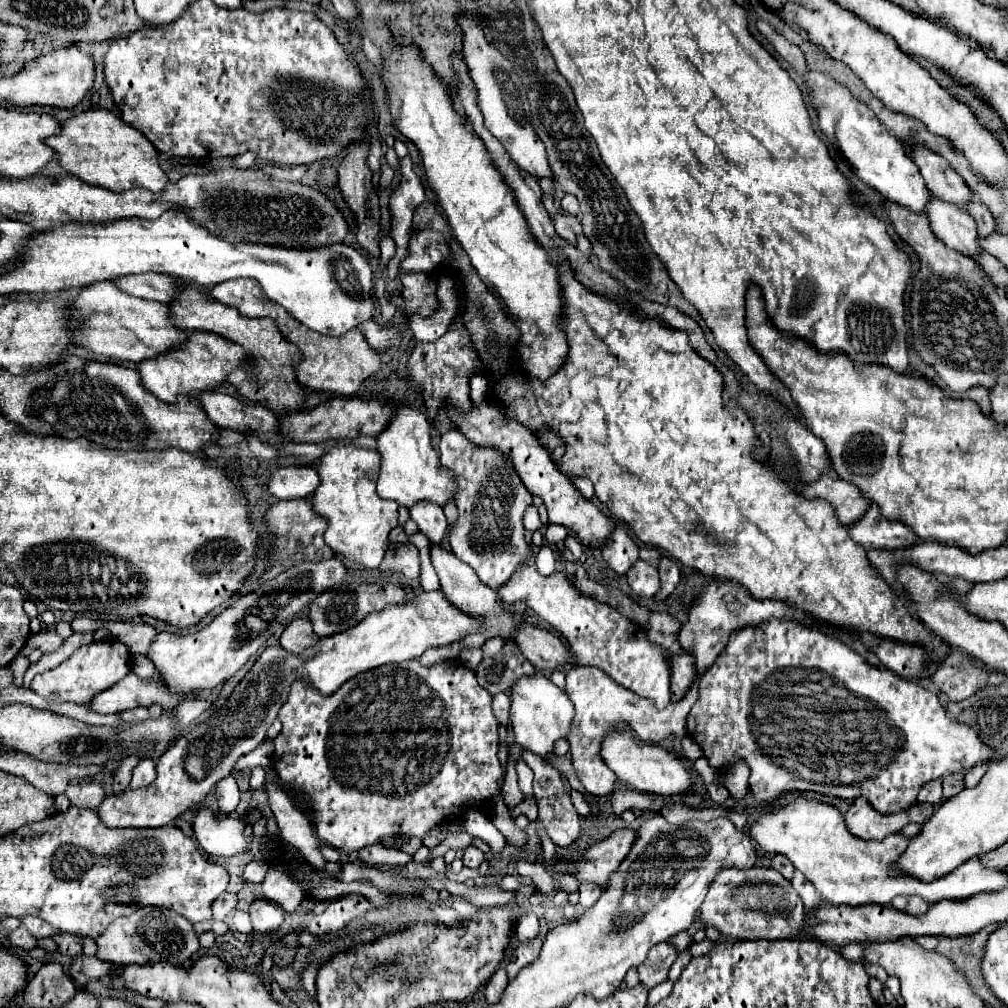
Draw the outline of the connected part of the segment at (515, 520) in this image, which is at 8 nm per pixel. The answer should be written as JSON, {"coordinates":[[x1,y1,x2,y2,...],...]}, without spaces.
{"coordinates":[[456,429,446,431,442,435,440,461,444,467,454,471,454,477,458,481,458,497,454,499,458,507,458,523,448,531,452,553,466,561,478,573,484,585,490,585,490,589,498,589,498,585,504,585,512,577,512,573,530,559,530,545,524,539,522,517,526,509,532,505,532,493,522,485,514,465,506,461,504,453,490,445,476,445]]}

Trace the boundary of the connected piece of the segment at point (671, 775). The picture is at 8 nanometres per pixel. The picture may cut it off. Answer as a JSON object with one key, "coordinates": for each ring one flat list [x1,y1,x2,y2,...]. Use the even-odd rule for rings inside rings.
{"coordinates":[[626,727,626,731,610,733,602,745,602,757,606,765,618,775,620,781,628,783,630,787,642,791,642,793,656,793,656,795,680,795,696,789,696,777,692,769,686,769,678,755,672,751,666,751,660,745,652,745,646,741,640,741,634,731]]}

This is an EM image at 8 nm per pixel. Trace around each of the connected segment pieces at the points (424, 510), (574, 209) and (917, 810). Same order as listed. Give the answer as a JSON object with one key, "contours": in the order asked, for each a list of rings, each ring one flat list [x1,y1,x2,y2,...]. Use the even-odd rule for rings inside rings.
{"contours":[[[418,503,414,509,410,509,412,521,418,523,420,531,428,537,432,545,440,545,444,539,444,533,448,529,444,511,438,509,434,503]],[[564,195,560,199,560,207,564,213,570,213,570,215,578,215,580,213,580,207,578,207,578,199,574,195]],[[858,797,844,815,846,827,854,837,864,841,882,841,886,835,904,829,908,823,924,823,934,813,934,805,916,803,898,813,878,813,866,799]]]}

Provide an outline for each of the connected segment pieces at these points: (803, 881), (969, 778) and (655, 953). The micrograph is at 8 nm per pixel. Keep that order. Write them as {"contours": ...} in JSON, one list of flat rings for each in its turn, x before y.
{"contours":[[[794,871,790,883,792,883,792,887,800,893,800,897,802,897,806,909,810,909,810,907,814,907,814,903,818,903,818,899,820,899,818,891,814,889,814,885,812,885,806,877,802,877,800,871]],[[978,765,978,767,972,767,972,769,966,773,966,787,974,787,974,785,982,779,982,775,986,773,986,769,988,769,988,765]],[[662,941,662,943,654,945,654,949,650,949,646,961,638,967,640,983,646,985,648,989,664,983,668,979,668,971,672,967,672,963,676,961,676,957,678,957,678,949,672,943]]]}

